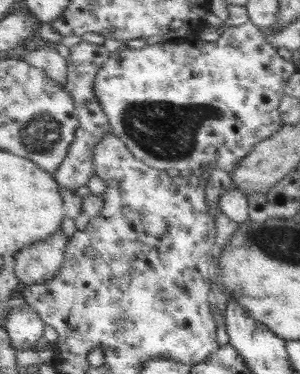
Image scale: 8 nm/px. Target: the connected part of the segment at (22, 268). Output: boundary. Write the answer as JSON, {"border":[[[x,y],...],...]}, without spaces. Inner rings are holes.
{"border":[[[61,230],[51,237],[26,245],[17,255],[16,276],[22,287],[55,279],[65,263],[70,239]]]}

